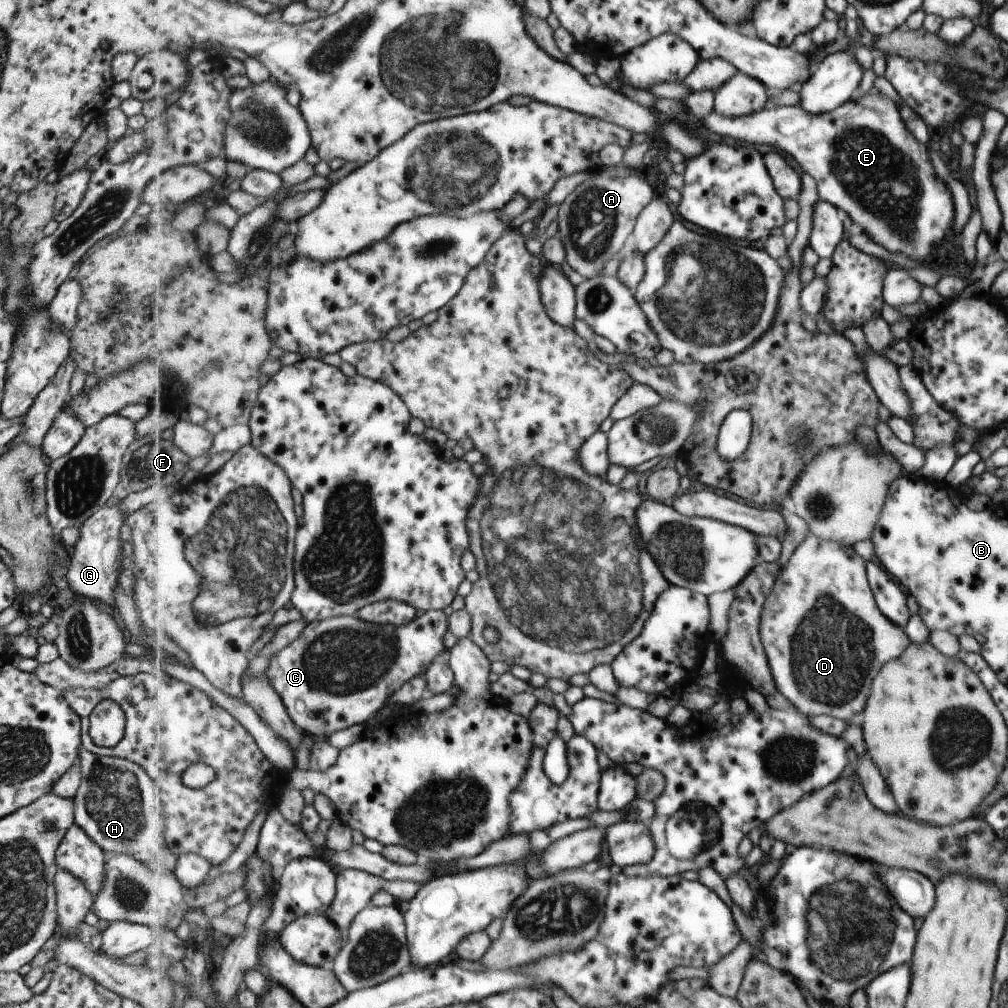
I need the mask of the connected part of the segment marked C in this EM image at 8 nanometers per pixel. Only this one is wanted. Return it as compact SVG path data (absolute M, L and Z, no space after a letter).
M441 610L427 611L404 627L370 623L358 615L308 623L295 642L274 655L266 677L284 700L289 716L306 735L329 738L340 730L371 723L397 690L441 659L441 652L450 648L444 642L449 631L449 617Z

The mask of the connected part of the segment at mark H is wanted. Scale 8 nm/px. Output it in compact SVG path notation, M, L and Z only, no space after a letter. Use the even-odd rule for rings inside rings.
M83 751L78 756L81 780L72 796L74 824L103 852L131 855L153 873L171 873L176 876L179 856L171 850L166 838L167 803L164 788L157 790L146 772L131 761L95 756L89 751Z

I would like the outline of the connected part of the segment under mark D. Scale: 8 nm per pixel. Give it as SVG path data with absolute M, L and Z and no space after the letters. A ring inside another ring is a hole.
M813 533L795 550L787 566L780 570L774 591L768 596L768 600L764 606L760 633L762 634L762 640L773 676L775 676L775 680L777 680L777 688L781 690L781 694L787 696L787 699L793 706L799 708L801 713L804 713L808 717L825 715L846 722L851 722L851 716L853 716L853 714L861 713L861 708L864 708L864 704L868 700L867 694L869 694L872 680L879 674L880 668L883 667L888 660L896 659L911 643L909 636L906 635L905 628L890 621L880 609L877 608L874 596L869 592L869 586L867 586L867 580L865 580L865 564L863 564L863 559L853 550L853 547L817 538L817 535Z

